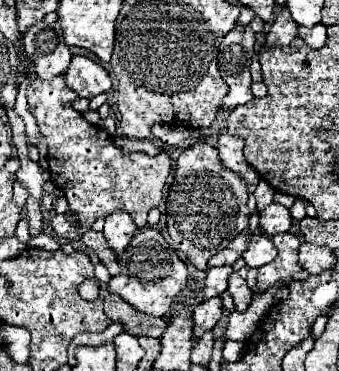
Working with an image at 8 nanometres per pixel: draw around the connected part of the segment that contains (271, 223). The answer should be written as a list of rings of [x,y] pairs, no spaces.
[[[271,203],[269,207],[265,207],[261,213],[259,213],[259,227],[269,235],[277,235],[277,233],[285,233],[289,231],[293,219],[289,215],[289,209],[279,205],[279,203]]]

